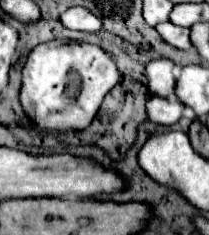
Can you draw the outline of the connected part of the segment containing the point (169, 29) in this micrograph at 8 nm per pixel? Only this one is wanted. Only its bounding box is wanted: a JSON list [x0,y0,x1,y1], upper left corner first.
[156,23,192,49]

